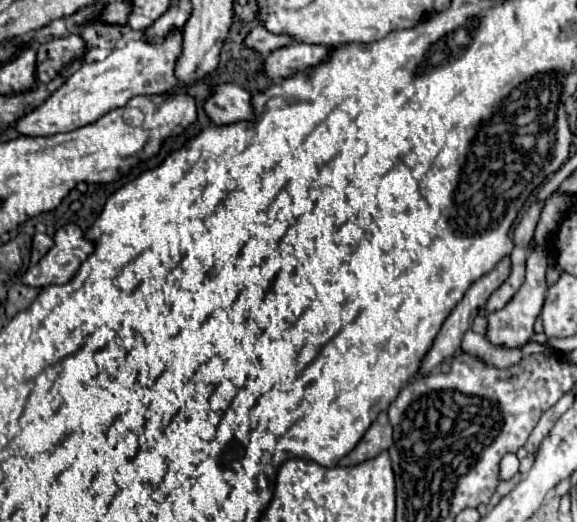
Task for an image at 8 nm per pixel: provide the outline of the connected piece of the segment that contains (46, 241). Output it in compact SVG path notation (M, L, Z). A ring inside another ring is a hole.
M34 233L34 238L32 238L32 264L36 264L53 245L53 239L46 233Z

